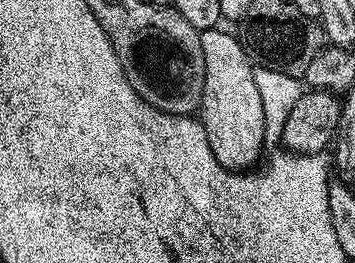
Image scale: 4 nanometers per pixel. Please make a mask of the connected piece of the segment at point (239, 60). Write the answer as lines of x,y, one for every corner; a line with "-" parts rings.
221,30
201,32
205,76
199,118
205,126
207,141
211,145
211,153
215,153
215,161
219,161
219,165
223,165
228,171
244,172
252,168
252,163
263,154
263,104
259,90
256,89
253,76
255,67
248,50
238,36
236,39

